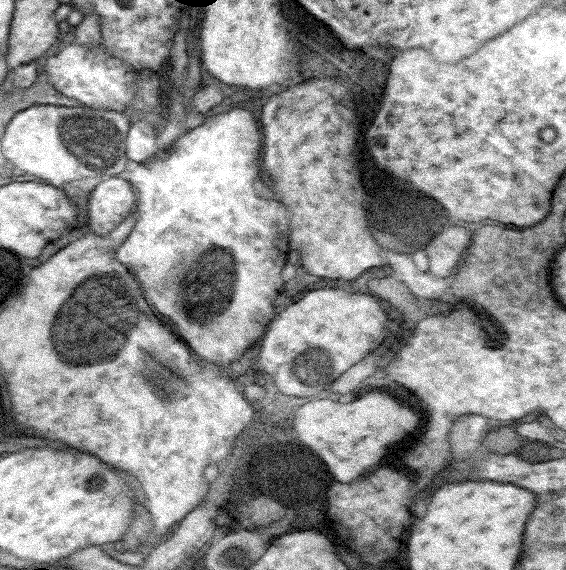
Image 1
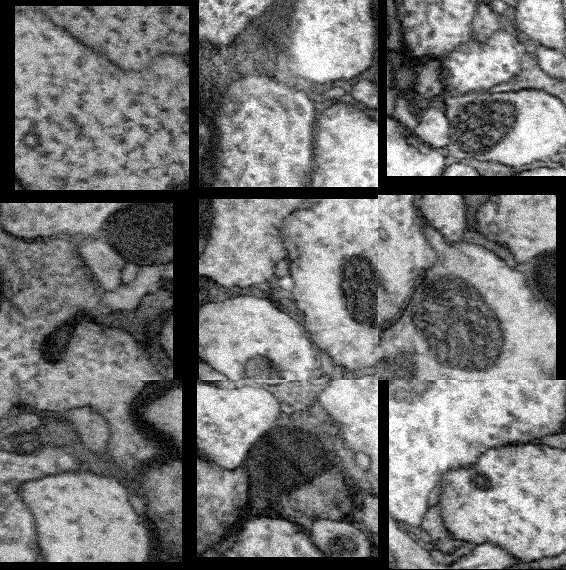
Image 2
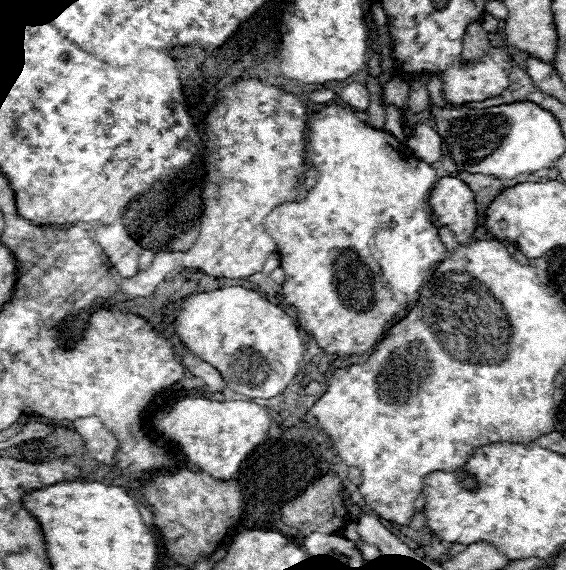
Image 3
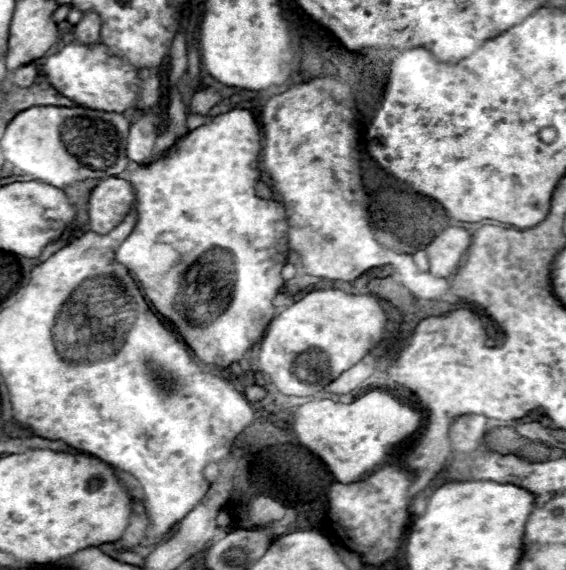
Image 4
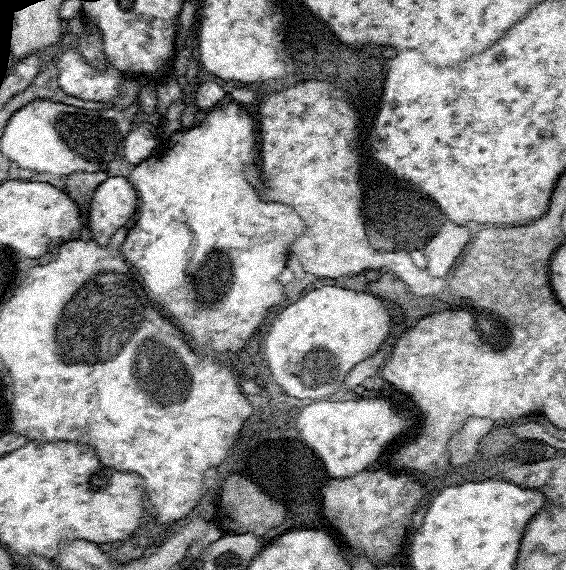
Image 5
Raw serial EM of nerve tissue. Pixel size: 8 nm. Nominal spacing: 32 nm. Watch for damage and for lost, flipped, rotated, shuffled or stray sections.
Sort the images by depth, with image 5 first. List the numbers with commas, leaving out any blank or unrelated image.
5, 3, 2, 1, 4

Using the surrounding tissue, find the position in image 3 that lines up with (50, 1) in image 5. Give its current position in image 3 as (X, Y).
(515, 1)

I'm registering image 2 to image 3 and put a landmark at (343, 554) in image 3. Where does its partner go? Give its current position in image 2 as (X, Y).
(351, 541)

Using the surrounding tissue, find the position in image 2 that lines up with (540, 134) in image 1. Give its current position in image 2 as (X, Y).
(39, 140)

